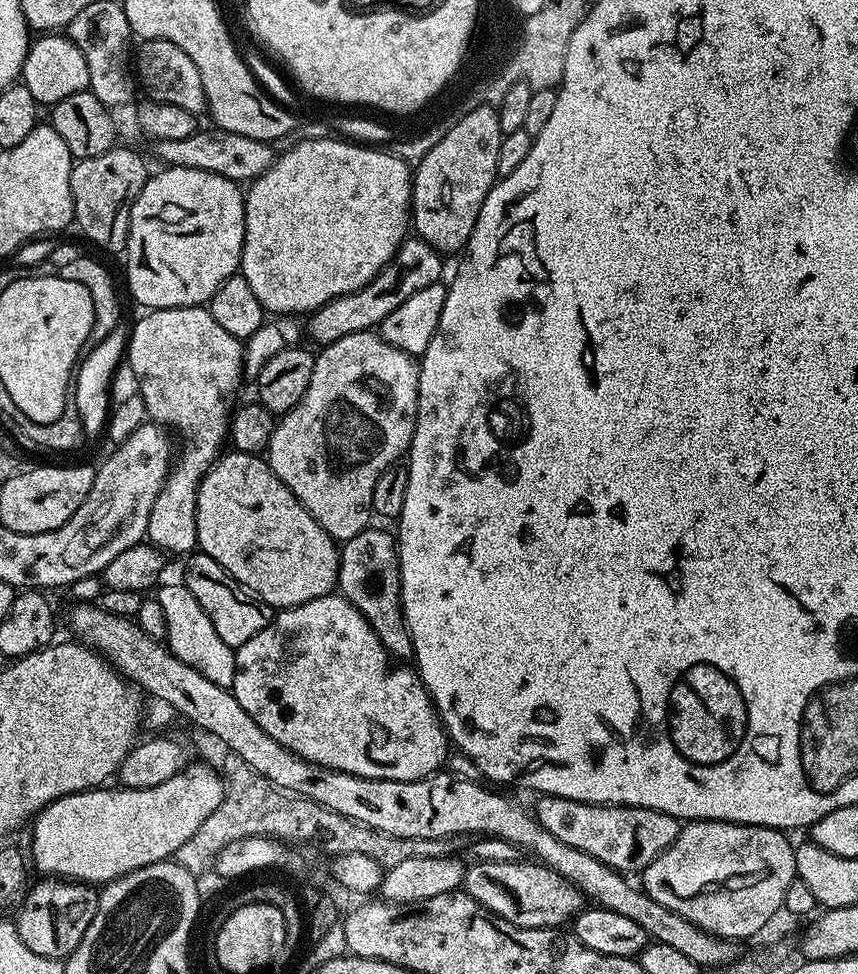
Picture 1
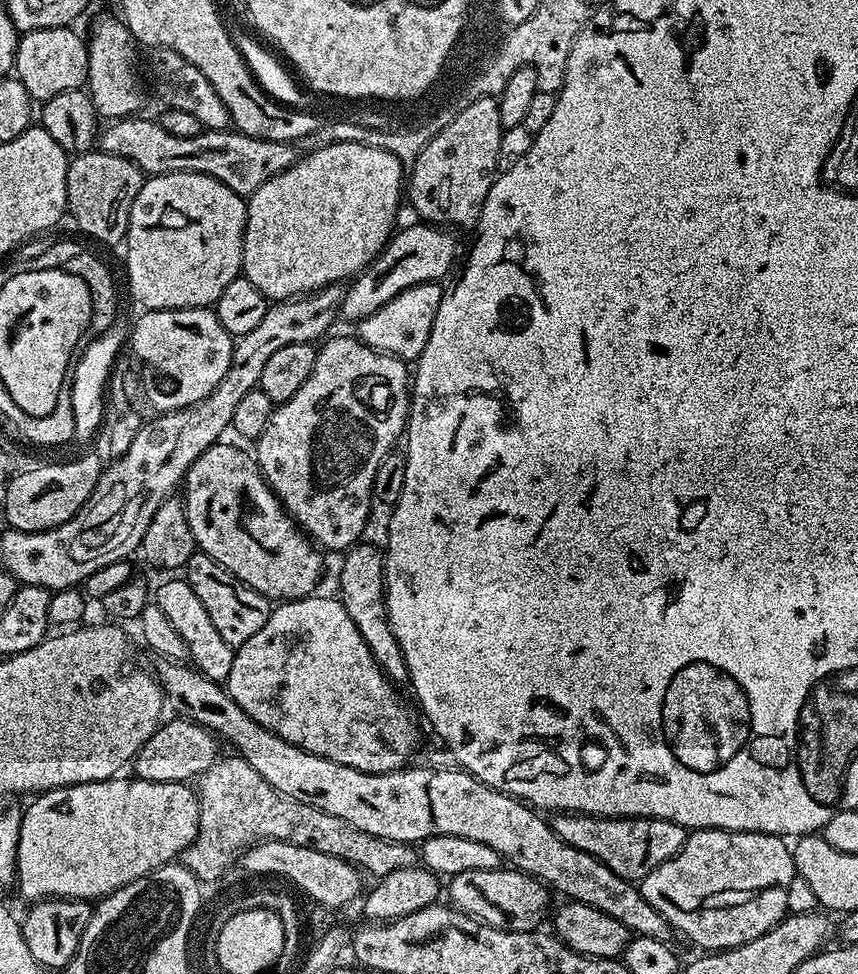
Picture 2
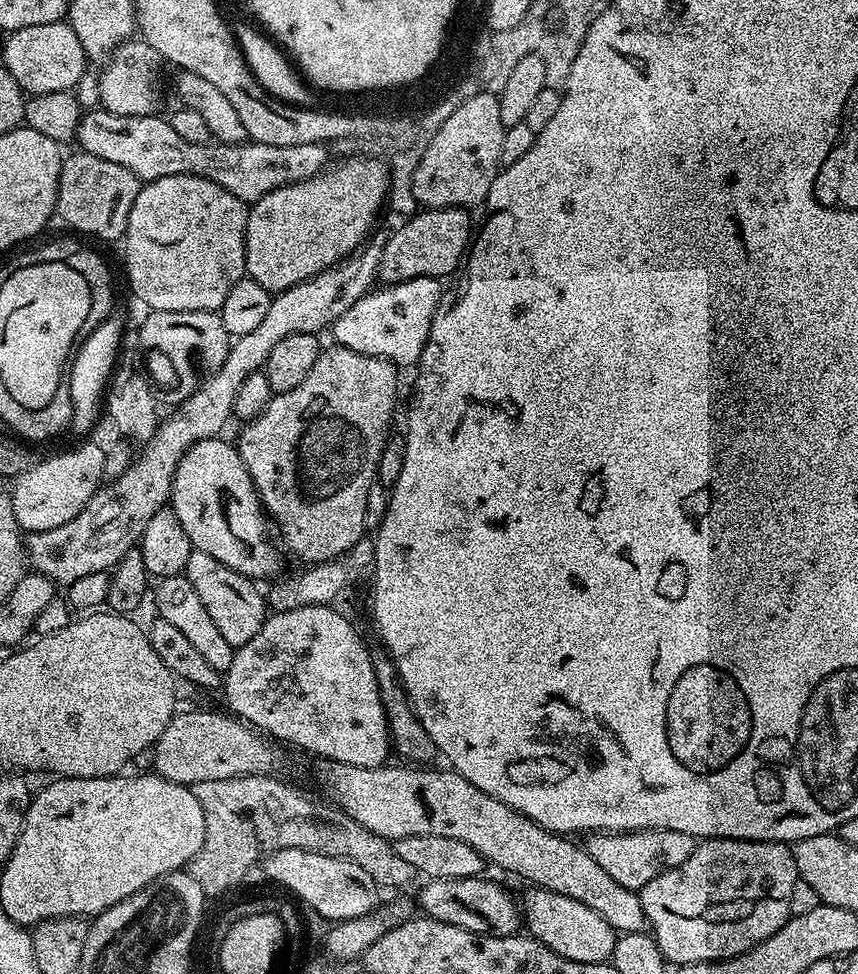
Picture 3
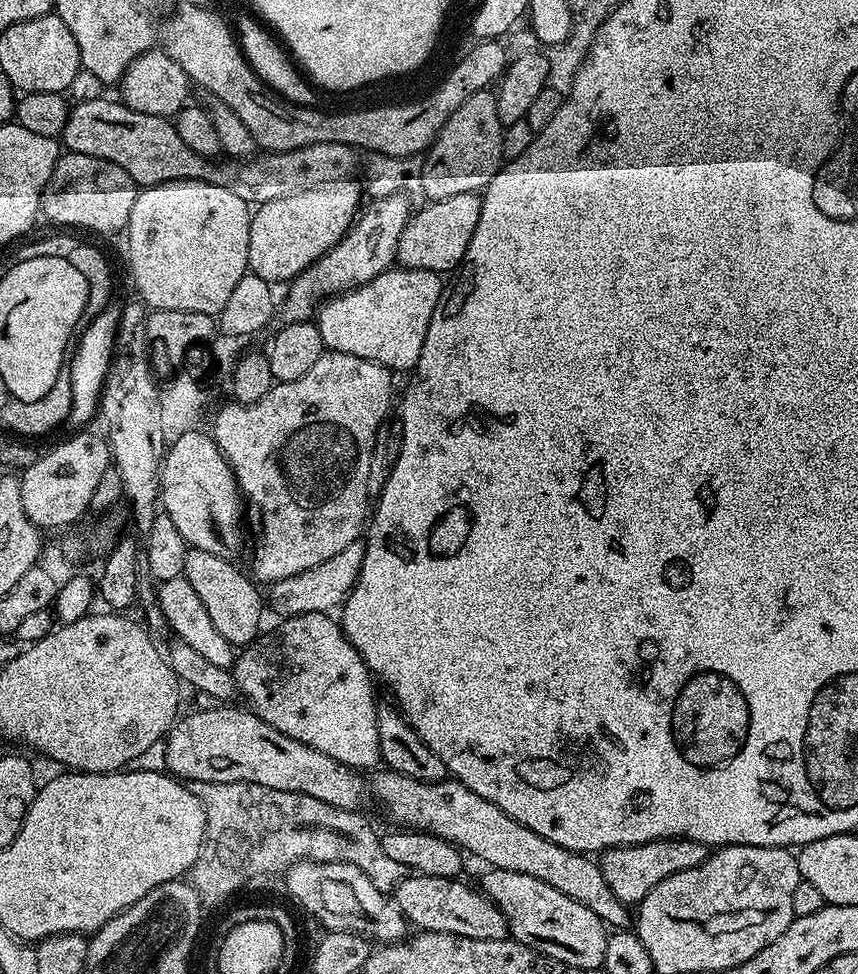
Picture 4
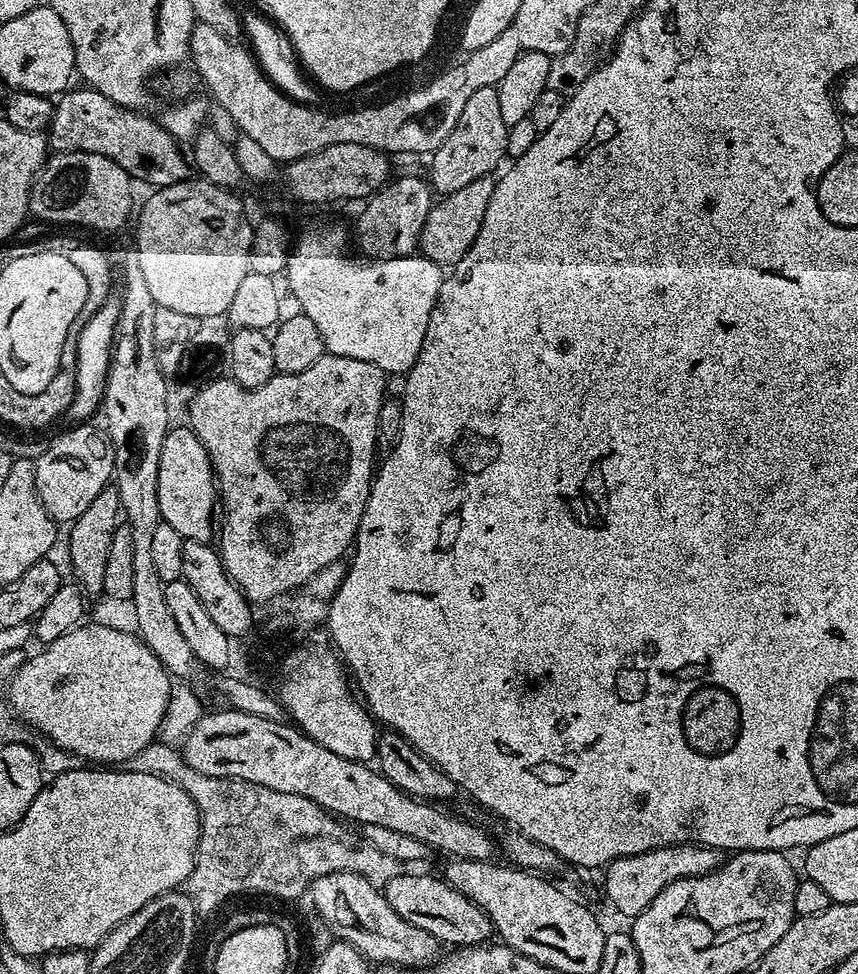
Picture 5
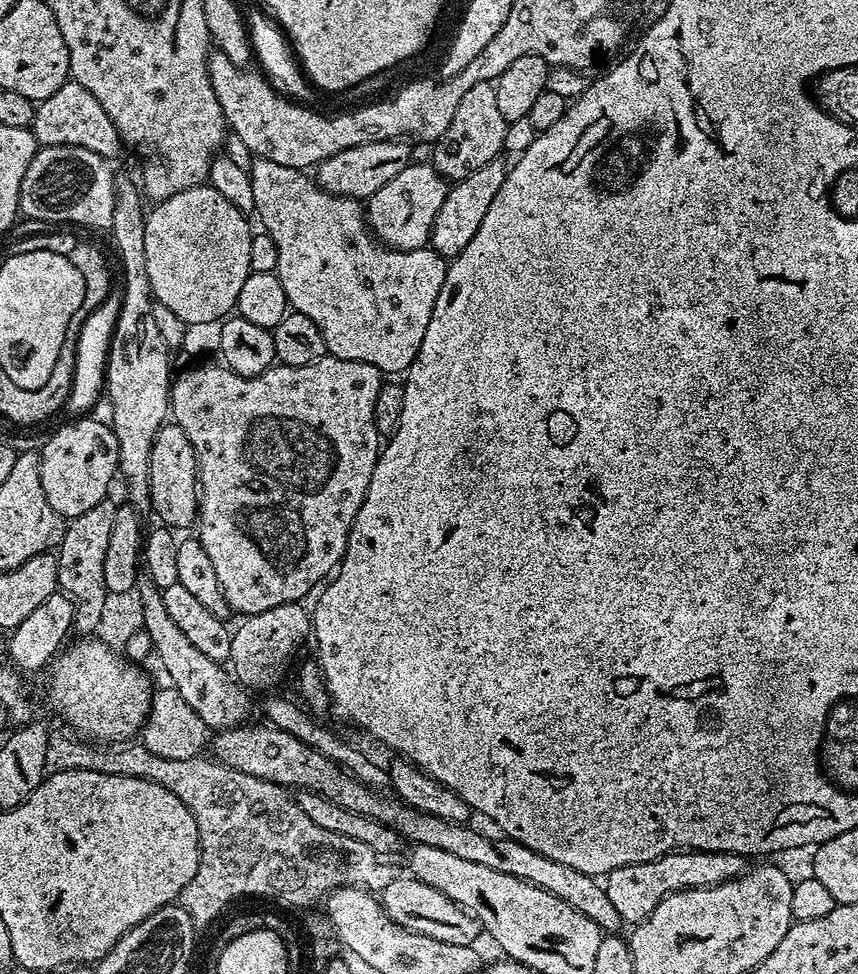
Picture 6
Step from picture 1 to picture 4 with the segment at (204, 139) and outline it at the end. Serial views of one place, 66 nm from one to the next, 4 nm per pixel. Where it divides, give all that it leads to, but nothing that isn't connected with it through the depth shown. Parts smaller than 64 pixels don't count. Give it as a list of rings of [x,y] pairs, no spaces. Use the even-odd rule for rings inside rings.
[[[116,98],[84,100],[77,108],[75,105],[68,113],[62,144],[69,152],[90,154],[106,162],[114,162],[114,166],[122,166],[134,183],[144,188],[175,180],[205,180],[226,186],[226,190],[238,194],[238,198],[249,206],[274,202],[274,198],[290,198],[290,194],[326,188],[329,184],[348,182],[358,172],[357,149],[338,142],[318,142],[314,146],[285,152],[265,151],[251,158],[228,158],[225,164],[216,164],[220,162],[194,154],[194,150],[178,138],[178,130],[171,119],[142,114]]]

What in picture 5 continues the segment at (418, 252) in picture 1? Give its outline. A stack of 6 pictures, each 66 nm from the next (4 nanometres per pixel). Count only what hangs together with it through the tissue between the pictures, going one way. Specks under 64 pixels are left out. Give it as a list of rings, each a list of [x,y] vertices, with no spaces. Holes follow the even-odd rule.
[[[495,175],[474,178],[470,186],[462,186],[462,190],[454,190],[441,195],[433,203],[430,214],[426,214],[426,222],[422,226],[419,255],[430,258],[430,262],[448,270],[458,263],[474,246],[474,238],[478,238],[478,230],[482,230],[482,218],[486,218],[486,206],[490,206],[490,198],[494,195]]]

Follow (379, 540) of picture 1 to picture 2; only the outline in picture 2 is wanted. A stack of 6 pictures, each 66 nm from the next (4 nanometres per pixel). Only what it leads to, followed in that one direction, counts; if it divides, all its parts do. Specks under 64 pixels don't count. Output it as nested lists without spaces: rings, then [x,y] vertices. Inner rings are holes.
[[[357,542],[343,553],[344,561],[340,564],[340,592],[338,598],[346,606],[346,614],[358,626],[358,634],[366,646],[370,646],[370,654],[374,662],[384,671],[387,680],[393,685],[403,685],[408,678],[406,658],[402,654],[402,646],[394,638],[394,630],[390,630],[388,611],[384,605],[384,554],[372,544]]]

